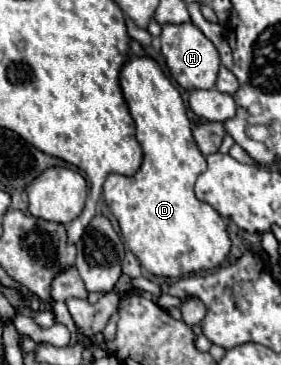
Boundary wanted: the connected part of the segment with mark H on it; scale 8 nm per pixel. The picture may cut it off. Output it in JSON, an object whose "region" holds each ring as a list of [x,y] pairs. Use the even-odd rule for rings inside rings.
{"region":[[[164,25],[162,27],[162,55],[166,59],[166,67],[170,75],[176,79],[176,83],[184,89],[212,89],[216,85],[218,69],[220,69],[220,55],[210,39],[204,37],[204,33],[192,25]]]}

